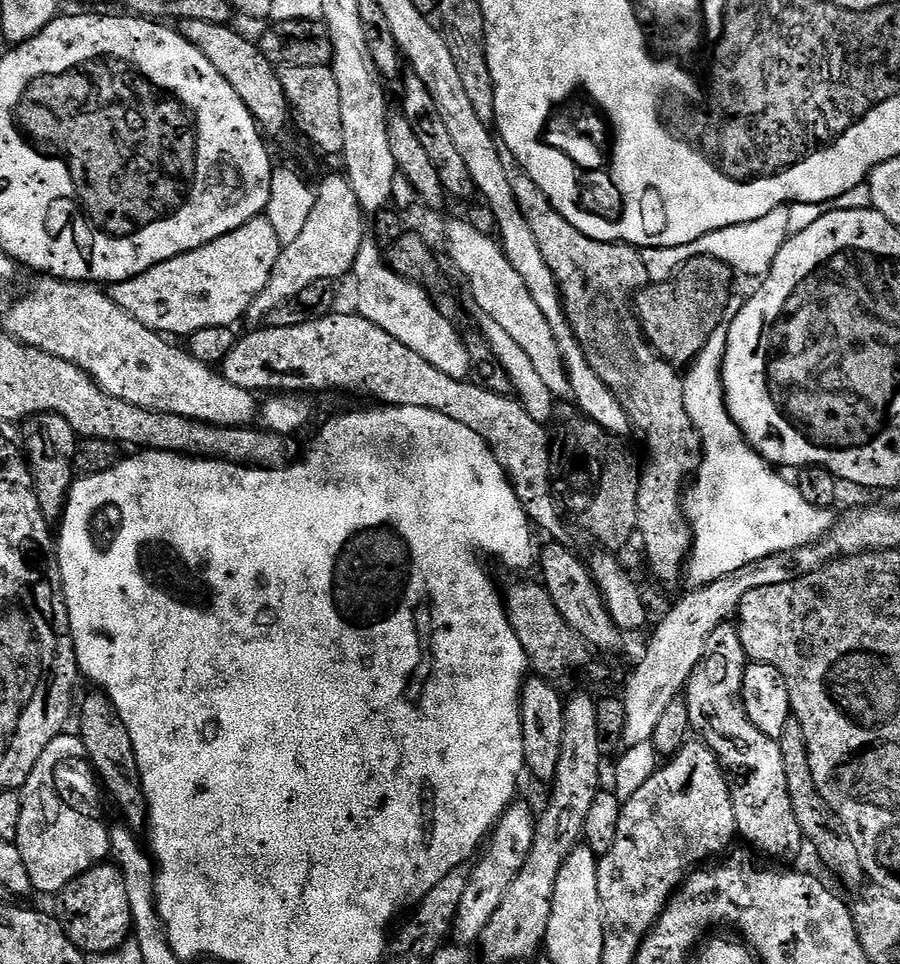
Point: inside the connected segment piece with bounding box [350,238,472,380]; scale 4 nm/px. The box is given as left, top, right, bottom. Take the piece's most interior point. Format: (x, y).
(405, 310)

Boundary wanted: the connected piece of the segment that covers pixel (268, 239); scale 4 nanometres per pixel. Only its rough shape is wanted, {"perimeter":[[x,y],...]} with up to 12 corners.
{"perimeter":[[267,215],[106,291],[172,338],[235,325],[281,247]]}

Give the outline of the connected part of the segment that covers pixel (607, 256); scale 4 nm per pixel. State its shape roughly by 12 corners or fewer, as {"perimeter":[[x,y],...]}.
{"perimeter":[[503,142],[518,210],[594,374],[644,435],[638,532],[685,571],[702,441],[645,340],[640,252],[586,238]]}

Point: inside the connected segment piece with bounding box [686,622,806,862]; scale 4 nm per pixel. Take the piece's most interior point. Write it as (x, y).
(752, 761)

